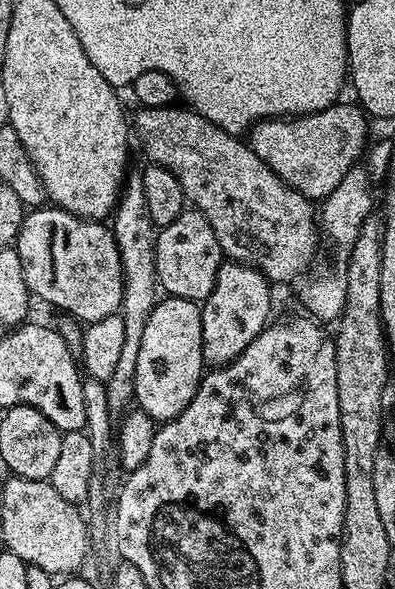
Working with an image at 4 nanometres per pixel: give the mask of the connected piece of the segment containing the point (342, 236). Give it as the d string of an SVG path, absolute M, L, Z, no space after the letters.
M356 165L349 170L341 182L327 196L320 206L320 224L336 246L336 258L324 274L318 274L301 279L298 283L298 298L304 309L314 320L339 321L345 310L346 294L348 293L348 258L353 250L357 234L364 224L365 218L373 213L372 196L370 194L372 182L368 171L363 165Z

